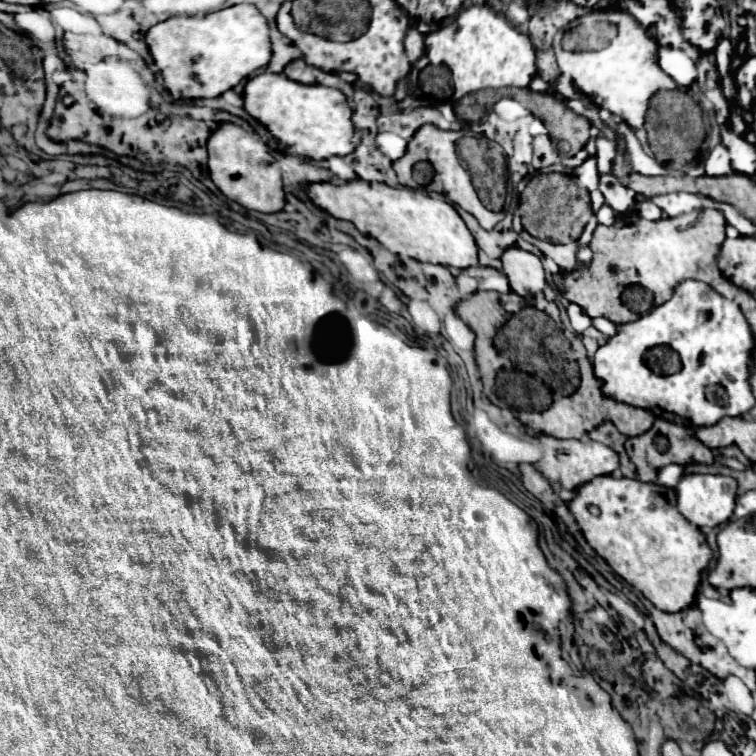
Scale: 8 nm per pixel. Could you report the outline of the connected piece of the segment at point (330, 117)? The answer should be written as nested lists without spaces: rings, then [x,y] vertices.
[[[260,73],[256,77],[252,77],[246,87],[244,87],[244,107],[246,111],[258,119],[262,125],[268,127],[268,131],[282,141],[292,153],[306,157],[306,159],[328,159],[332,155],[348,155],[358,147],[358,129],[352,121],[352,107],[346,99],[346,95],[338,89],[326,87],[326,85],[304,85],[304,83],[296,83],[290,81],[286,75],[276,75],[276,73]]]

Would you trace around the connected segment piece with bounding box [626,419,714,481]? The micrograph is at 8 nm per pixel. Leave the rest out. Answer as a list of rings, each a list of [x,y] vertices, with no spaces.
[[[656,419],[654,425],[638,435],[638,437],[630,437],[626,441],[626,451],[630,461],[636,465],[636,473],[640,481],[656,481],[656,475],[662,467],[670,465],[670,463],[704,463],[704,465],[712,465],[714,463],[714,455],[712,451],[696,439],[694,429],[692,427],[684,427],[684,425],[676,425],[672,421],[666,419]]]

